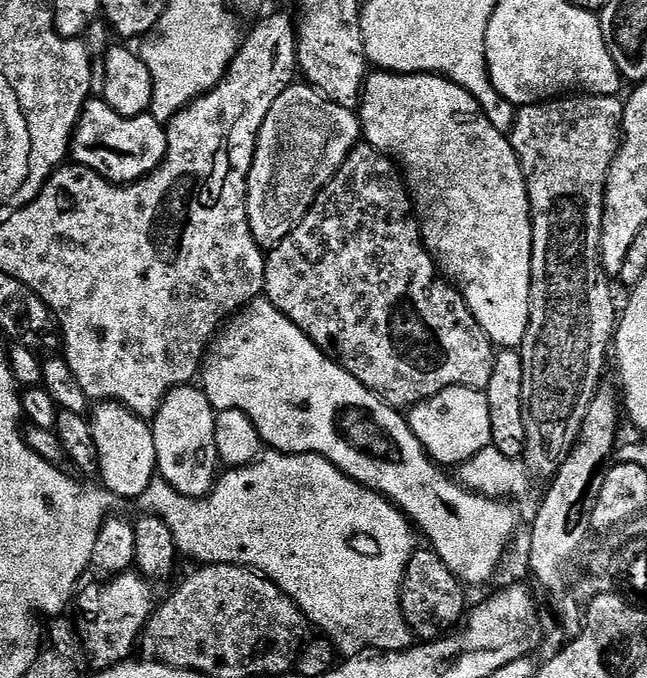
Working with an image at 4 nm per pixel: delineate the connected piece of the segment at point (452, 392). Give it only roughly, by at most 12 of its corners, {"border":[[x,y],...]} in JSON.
{"border":[[447,388],[407,409],[437,465],[467,465],[492,443],[478,388]]}

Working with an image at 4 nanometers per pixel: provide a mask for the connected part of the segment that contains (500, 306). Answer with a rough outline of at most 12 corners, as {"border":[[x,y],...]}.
{"border":[[373,71],[365,145],[497,349],[528,325],[509,141],[430,72]]}

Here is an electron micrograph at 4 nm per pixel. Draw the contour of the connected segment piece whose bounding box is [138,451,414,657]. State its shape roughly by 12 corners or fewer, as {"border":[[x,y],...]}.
{"border":[[313,452],[139,497],[345,657],[403,652],[414,528]]}

